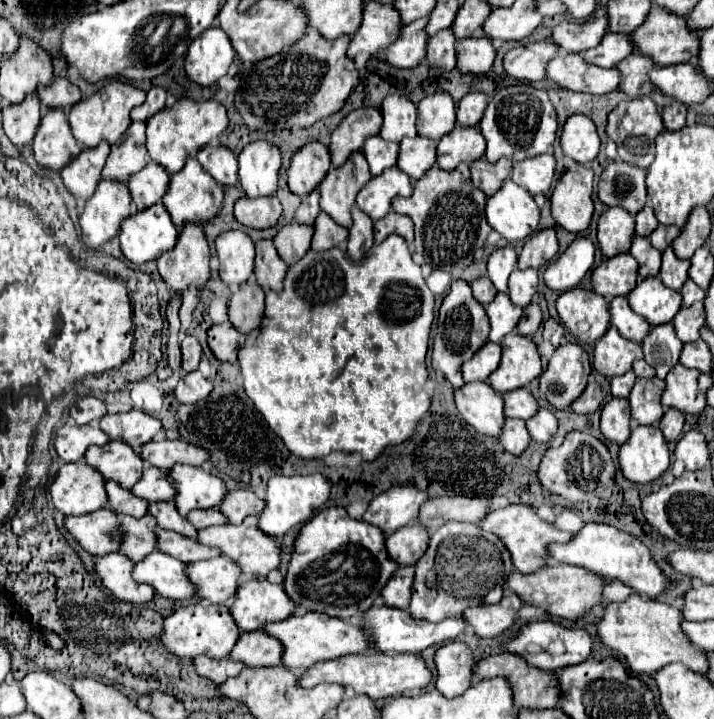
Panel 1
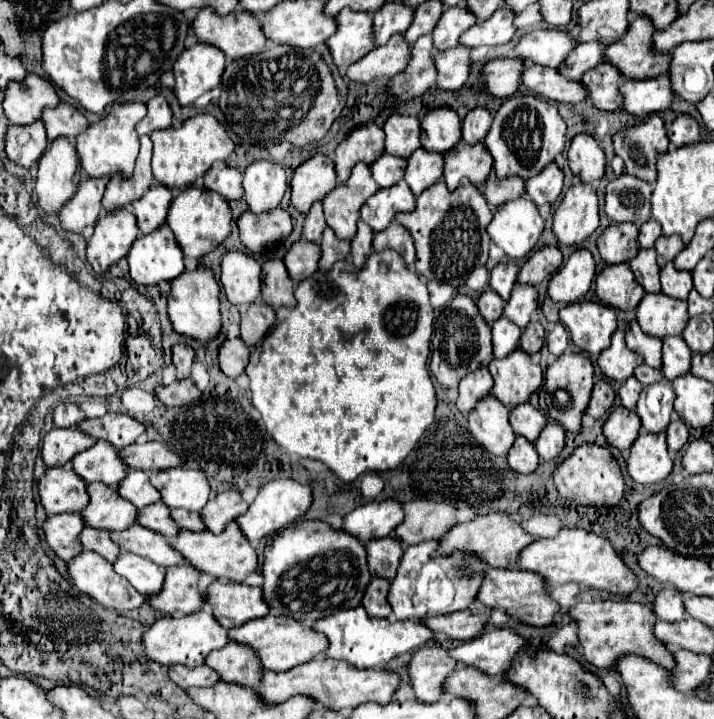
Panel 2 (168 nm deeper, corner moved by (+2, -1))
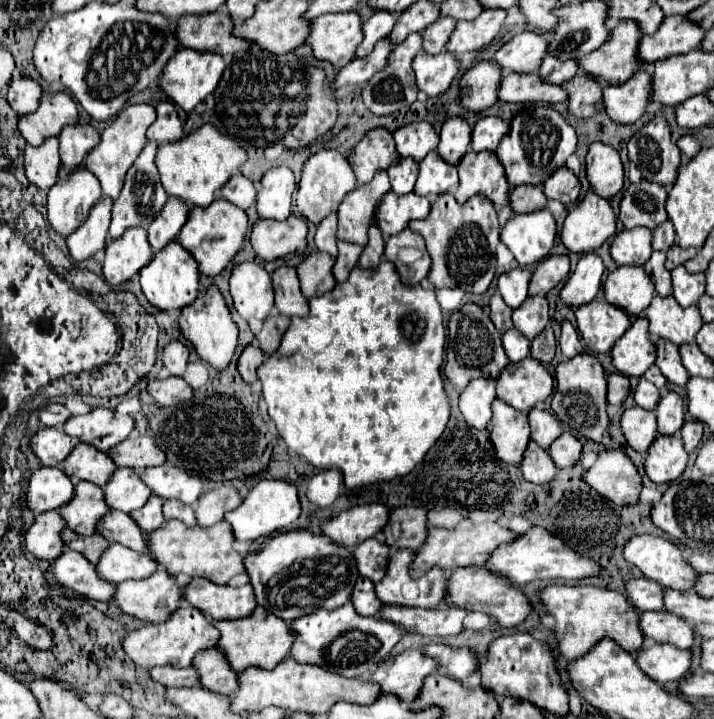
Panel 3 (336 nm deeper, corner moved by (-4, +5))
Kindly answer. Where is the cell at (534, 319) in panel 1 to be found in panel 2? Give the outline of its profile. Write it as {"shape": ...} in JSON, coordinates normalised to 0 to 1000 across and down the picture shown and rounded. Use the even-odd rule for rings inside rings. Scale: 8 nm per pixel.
{"shape":[[[742,446],[739,455],[731,460],[728,485],[748,494],[751,488],[756,488],[759,477],[762,477],[762,455],[754,446]]]}

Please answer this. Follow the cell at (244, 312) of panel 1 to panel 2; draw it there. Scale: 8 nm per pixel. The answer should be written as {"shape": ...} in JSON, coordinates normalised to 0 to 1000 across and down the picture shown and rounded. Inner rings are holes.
{"shape":[[[361,416],[359,421],[350,421],[347,430],[339,435],[336,446],[336,469],[347,483],[356,483],[378,458],[384,449],[384,430]]]}

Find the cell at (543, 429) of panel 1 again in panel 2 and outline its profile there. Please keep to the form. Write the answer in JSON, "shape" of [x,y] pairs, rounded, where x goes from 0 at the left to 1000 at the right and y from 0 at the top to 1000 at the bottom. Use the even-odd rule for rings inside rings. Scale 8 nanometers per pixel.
{"shape":[[[768,586],[762,599],[756,599],[756,611],[751,611],[748,622],[759,641],[779,638],[790,622],[790,597],[782,594],[782,588]]]}

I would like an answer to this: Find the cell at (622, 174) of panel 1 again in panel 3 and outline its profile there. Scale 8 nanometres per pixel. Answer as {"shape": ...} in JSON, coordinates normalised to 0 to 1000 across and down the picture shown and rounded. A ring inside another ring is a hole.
{"shape":[[[896,252],[894,257],[882,257],[874,266],[874,277],[868,282],[868,307],[877,318],[908,316],[919,318],[927,307],[936,305],[930,282],[936,266],[927,257]]]}

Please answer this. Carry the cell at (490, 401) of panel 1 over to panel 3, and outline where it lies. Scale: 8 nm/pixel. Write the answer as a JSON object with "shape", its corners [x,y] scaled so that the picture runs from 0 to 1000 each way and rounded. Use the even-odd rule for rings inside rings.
{"shape":[[[703,555],[692,558],[689,572],[692,580],[683,591],[683,599],[695,633],[714,647],[728,647],[737,619],[742,613],[739,577],[714,569],[714,563],[709,563]]]}

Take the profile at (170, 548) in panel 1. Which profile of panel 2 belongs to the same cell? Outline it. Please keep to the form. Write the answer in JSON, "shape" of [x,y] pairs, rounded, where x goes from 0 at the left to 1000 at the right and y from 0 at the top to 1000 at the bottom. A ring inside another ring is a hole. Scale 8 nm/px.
{"shape":[[[188,730],[174,739],[160,739],[157,750],[162,750],[171,766],[185,766],[190,772],[207,775],[210,780],[224,783],[230,789],[261,783],[261,777],[241,761],[241,755],[230,744],[207,739],[199,730]]]}

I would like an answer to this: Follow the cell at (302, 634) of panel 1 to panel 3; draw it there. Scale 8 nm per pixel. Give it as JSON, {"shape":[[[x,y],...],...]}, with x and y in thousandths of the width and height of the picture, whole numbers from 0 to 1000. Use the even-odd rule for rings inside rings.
{"shape":[[[359,844],[347,858],[339,861],[314,861],[314,864],[297,864],[297,869],[308,878],[308,889],[303,903],[308,903],[319,919],[319,925],[328,933],[345,930],[345,928],[367,928],[367,930],[384,930],[398,914],[406,908],[406,897],[412,892],[412,883],[401,864],[392,858],[384,858],[367,844]]]}

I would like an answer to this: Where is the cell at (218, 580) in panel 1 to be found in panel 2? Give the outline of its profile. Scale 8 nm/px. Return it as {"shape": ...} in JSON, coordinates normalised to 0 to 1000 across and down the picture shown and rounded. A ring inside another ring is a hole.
{"shape":[[[258,783],[246,789],[232,789],[232,808],[221,828],[210,830],[210,841],[230,855],[263,855],[283,847],[289,828],[277,814],[280,794]]]}

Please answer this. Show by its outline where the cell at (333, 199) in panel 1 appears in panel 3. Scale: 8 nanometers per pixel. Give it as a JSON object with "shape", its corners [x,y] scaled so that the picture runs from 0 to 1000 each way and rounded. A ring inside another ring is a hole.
{"shape":[[[529,238],[529,243],[513,255],[499,260],[493,268],[482,274],[473,288],[473,332],[487,338],[513,341],[515,318],[524,310],[524,296],[532,277],[546,266],[543,241]]]}

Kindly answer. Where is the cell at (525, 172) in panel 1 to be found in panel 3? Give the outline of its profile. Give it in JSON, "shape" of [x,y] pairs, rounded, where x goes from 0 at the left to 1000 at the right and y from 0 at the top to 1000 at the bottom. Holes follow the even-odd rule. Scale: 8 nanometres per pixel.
{"shape":[[[793,232],[779,235],[762,255],[765,274],[782,277],[790,285],[804,285],[812,277],[812,263],[815,263],[815,257],[812,257],[810,246]]]}

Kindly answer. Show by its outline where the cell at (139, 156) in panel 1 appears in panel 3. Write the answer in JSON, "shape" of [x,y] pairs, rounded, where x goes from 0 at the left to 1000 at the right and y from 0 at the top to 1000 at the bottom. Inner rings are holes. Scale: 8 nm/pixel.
{"shape":[[[207,199],[199,213],[193,216],[193,221],[188,224],[188,229],[182,232],[179,243],[176,243],[176,255],[174,255],[174,263],[168,268],[168,274],[160,280],[157,285],[157,307],[154,307],[154,321],[151,327],[157,332],[168,330],[176,318],[182,316],[199,316],[199,318],[207,318],[210,310],[216,307],[216,302],[224,296],[224,291],[232,285],[235,280],[235,271],[232,266],[227,263],[224,257],[224,241],[218,235],[218,227],[216,227],[216,218],[218,218],[218,207],[221,202],[218,199]]]}

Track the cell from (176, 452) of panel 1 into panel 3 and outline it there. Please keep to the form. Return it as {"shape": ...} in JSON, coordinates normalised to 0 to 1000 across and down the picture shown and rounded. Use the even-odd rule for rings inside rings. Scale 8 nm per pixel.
{"shape":[[[185,605],[176,613],[168,613],[165,619],[160,619],[160,624],[151,627],[151,633],[162,644],[162,650],[182,650],[196,655],[204,650],[227,647],[232,641],[221,619],[202,605]]]}

